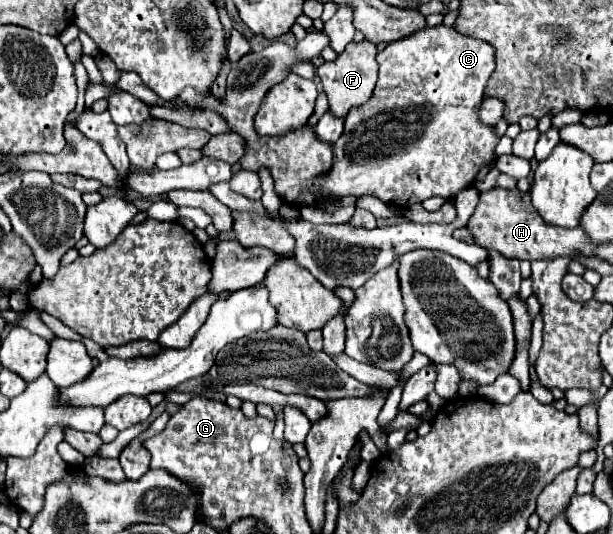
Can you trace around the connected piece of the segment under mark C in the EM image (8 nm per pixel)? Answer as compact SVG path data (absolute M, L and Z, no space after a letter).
M438 25L426 27L398 43L390 43L378 53L378 65L380 73L372 97L364 105L352 107L346 115L344 133L334 143L334 167L322 175L322 181L318 179L316 187L322 193L340 197L368 193L386 205L408 209L428 197L438 195L448 199L474 185L478 171L490 161L500 141L494 135L494 127L486 127L478 121L484 87L494 71L494 47L486 41L470 39L454 31L454 27Z

